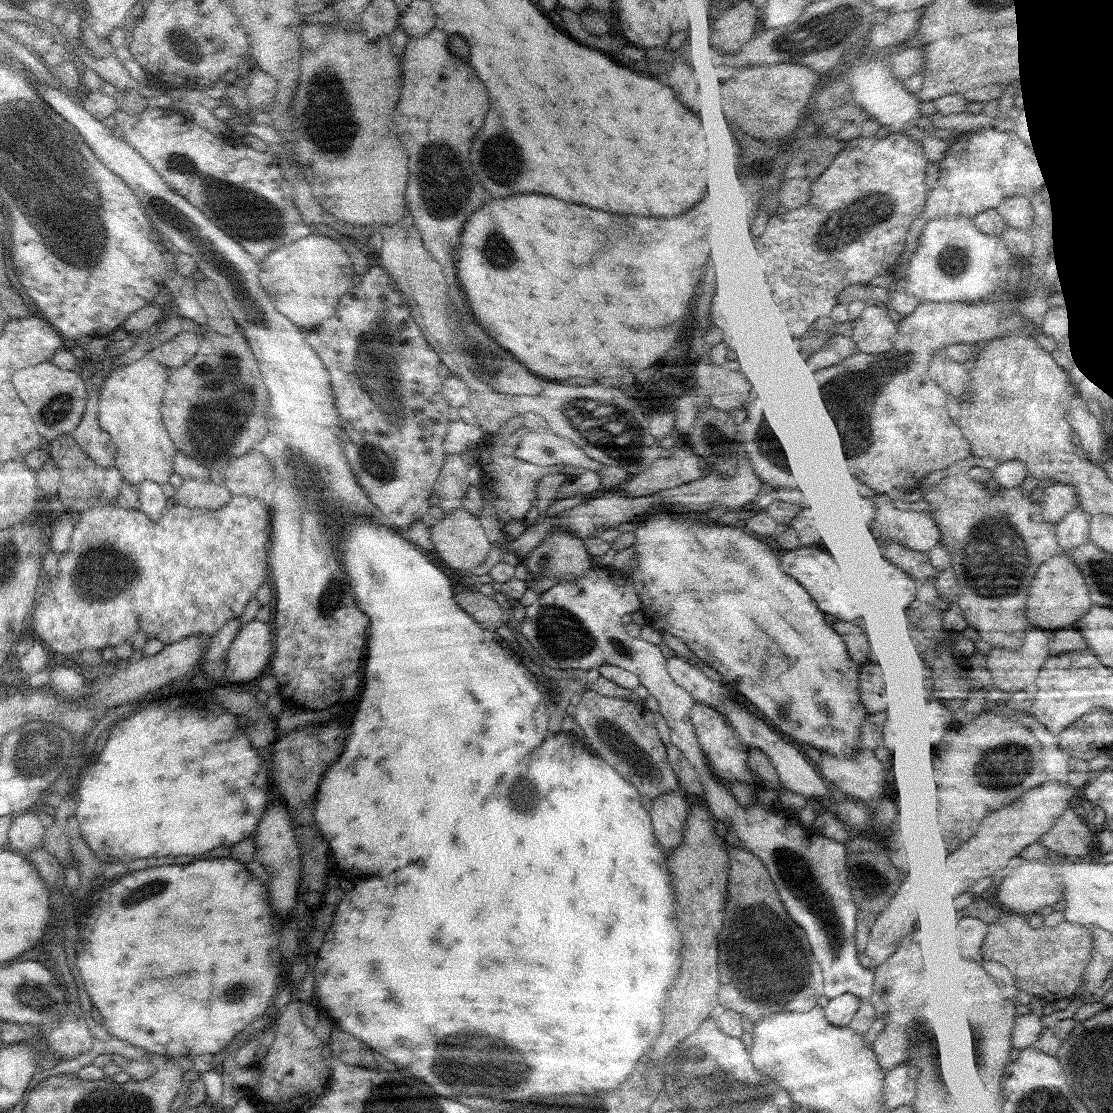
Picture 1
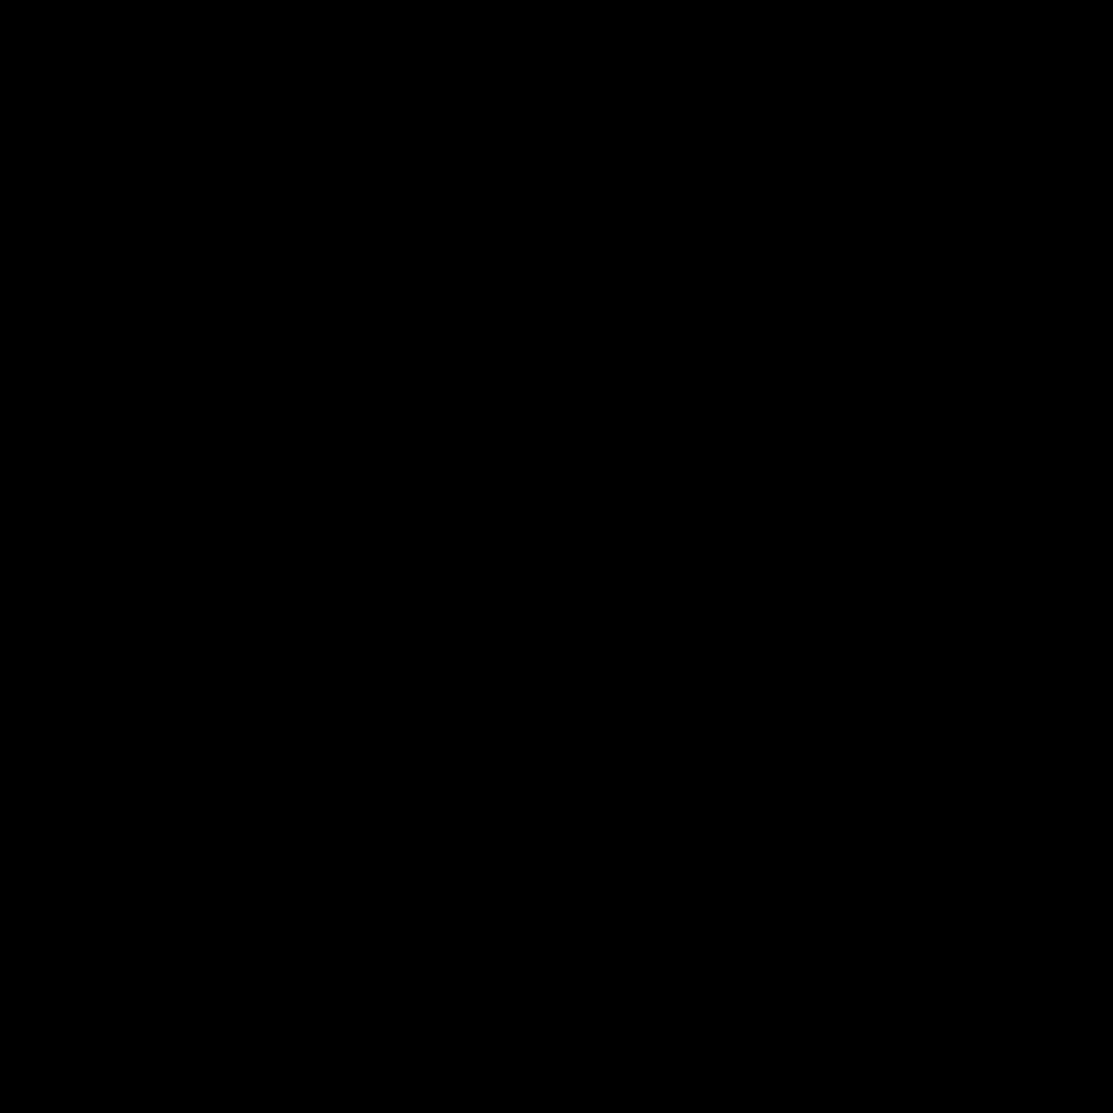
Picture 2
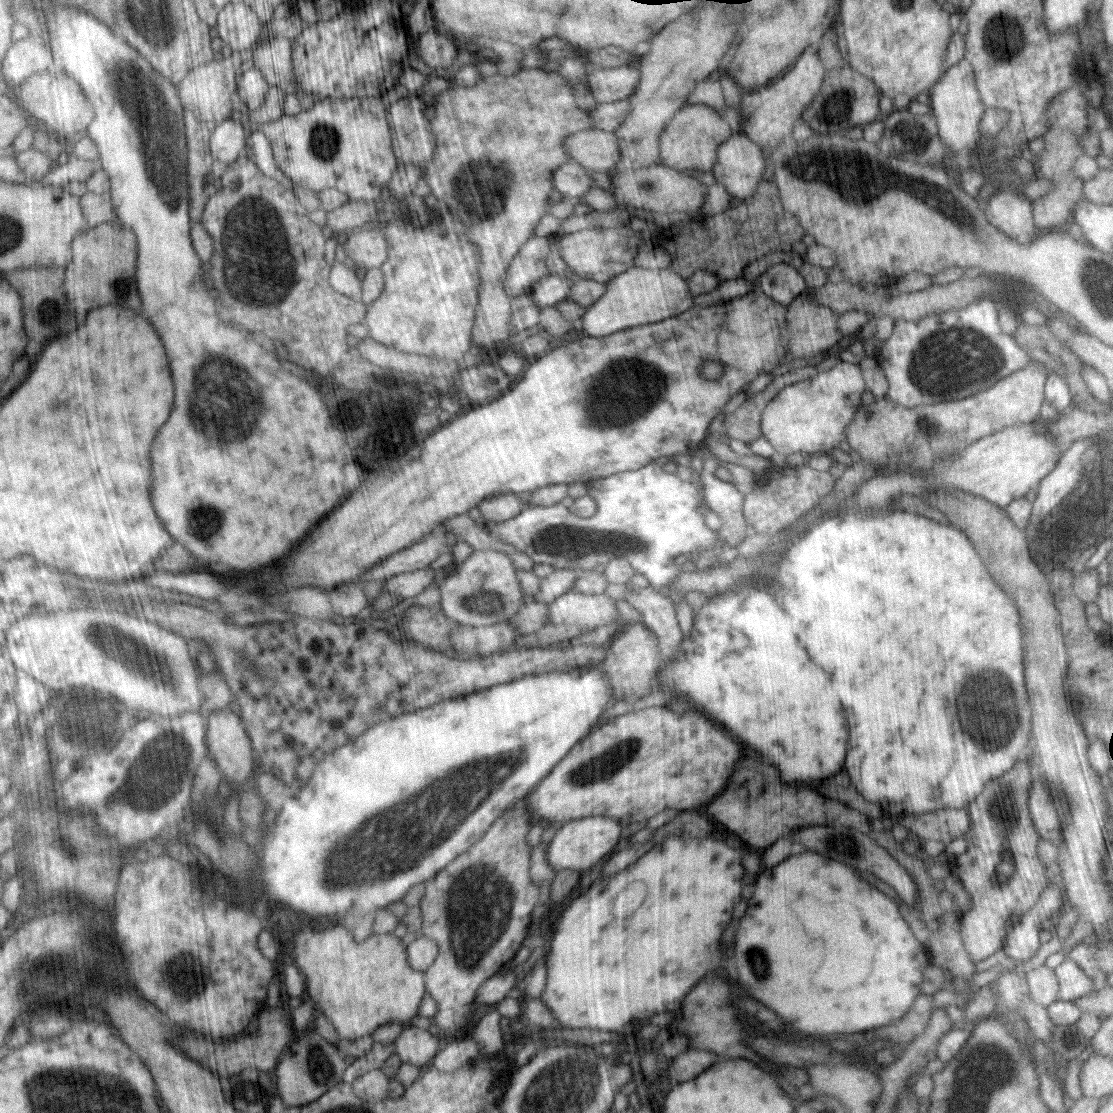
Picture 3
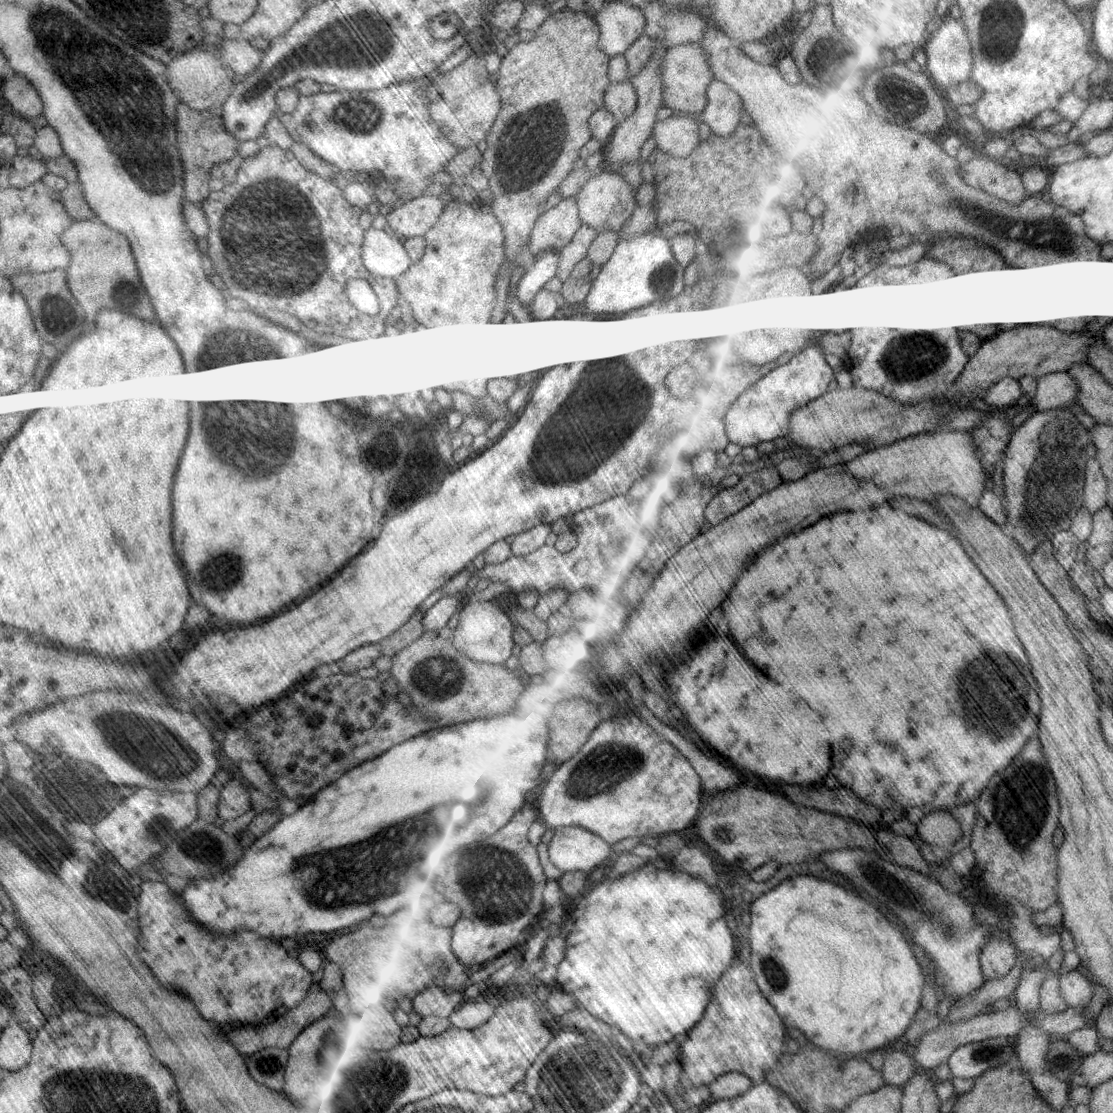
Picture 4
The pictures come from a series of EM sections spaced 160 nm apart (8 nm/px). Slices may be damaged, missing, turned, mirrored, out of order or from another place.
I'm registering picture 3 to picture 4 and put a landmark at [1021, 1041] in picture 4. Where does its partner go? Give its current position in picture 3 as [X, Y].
[1011, 1023]

